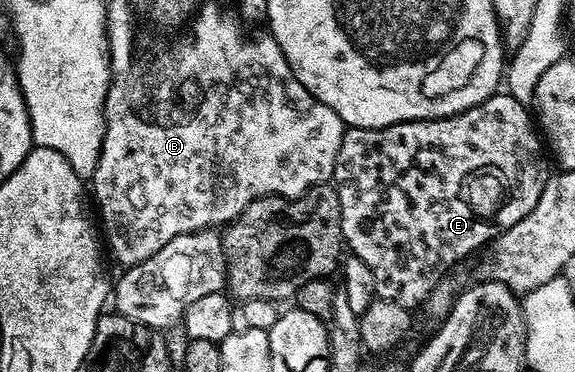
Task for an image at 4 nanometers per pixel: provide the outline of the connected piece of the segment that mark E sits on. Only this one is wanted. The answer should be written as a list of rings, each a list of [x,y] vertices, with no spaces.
[[[496,92],[492,94],[491,97],[486,98],[481,104],[477,104],[467,111],[462,111],[460,114],[449,115],[448,118],[417,119],[415,122],[398,122],[392,126],[377,128],[376,130],[366,130],[365,128],[344,129],[343,139],[341,140],[341,152],[337,156],[337,164],[335,165],[335,172],[333,175],[333,185],[341,200],[341,232],[343,233],[346,249],[350,251],[354,257],[365,260],[365,264],[369,264],[369,272],[373,272],[373,276],[375,277],[375,292],[380,299],[385,301],[395,301],[397,304],[408,308],[422,307],[423,303],[426,302],[427,298],[433,292],[433,288],[446,276],[446,274],[450,274],[452,270],[460,265],[459,261],[461,261],[462,258],[469,257],[474,250],[481,249],[483,245],[486,247],[488,243],[496,239],[500,234],[506,232],[507,229],[513,227],[519,220],[532,212],[534,205],[537,204],[541,197],[542,189],[545,188],[545,184],[549,177],[549,169],[547,170],[547,162],[543,159],[543,154],[545,155],[545,146],[541,141],[540,131],[533,121],[532,111],[528,109],[528,107],[520,104],[513,95],[506,92]]]

